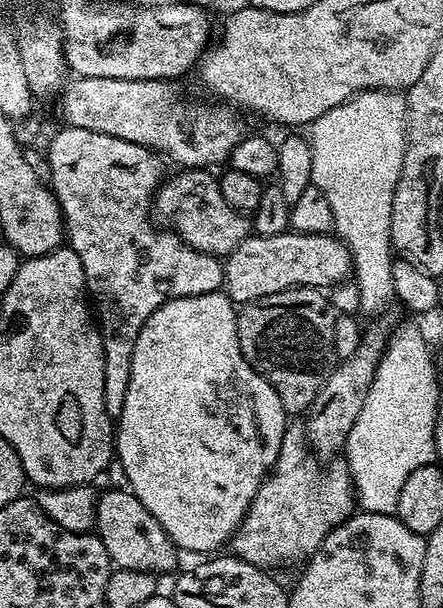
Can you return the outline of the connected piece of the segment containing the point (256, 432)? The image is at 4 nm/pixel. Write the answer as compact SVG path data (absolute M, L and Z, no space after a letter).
M223 290L166 300L144 322L136 338L130 365L130 381L126 389L126 401L122 405L122 413L118 417L118 426L114 431L115 454L118 456L118 463L120 459L120 467L128 478L127 486L132 494L138 497L138 501L142 501L142 505L146 505L148 512L155 517L158 525L162 525L162 529L172 538L172 542L181 552L197 551L200 554L197 556L200 557L219 552L223 548L220 546L223 543L225 546L235 535L258 489L264 484L264 480L268 478L268 472L278 461L284 430L288 428L290 422L289 412L285 411L276 390L253 369L242 353L236 328L237 314L237 308Z

